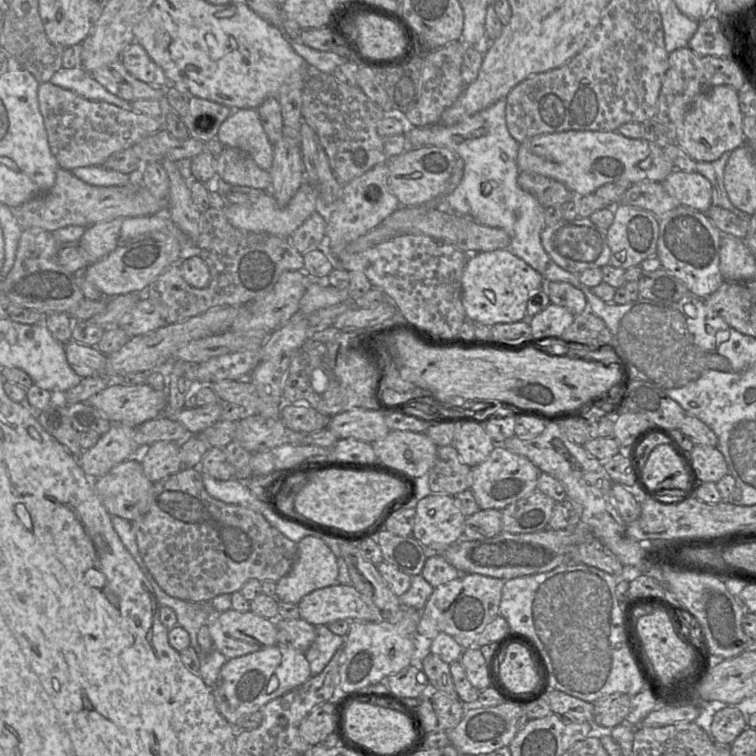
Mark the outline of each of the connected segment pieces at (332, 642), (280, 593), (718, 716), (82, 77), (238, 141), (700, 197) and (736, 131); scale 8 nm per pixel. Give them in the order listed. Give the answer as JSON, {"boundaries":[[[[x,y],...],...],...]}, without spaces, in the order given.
{"boundaries":[[[[327,625],[314,626],[316,628],[316,638],[305,652],[312,676],[322,672],[335,652],[343,647],[345,637],[334,634]]],[[[306,536],[297,544],[296,560],[291,570],[276,583],[276,598],[278,601],[298,604],[304,596],[314,590],[338,583],[337,578],[337,559],[331,549],[323,540]]],[[[720,706],[713,716],[710,735],[717,743],[731,744],[745,728],[743,714],[735,706]]],[[[61,67],[51,78],[50,82],[53,85],[70,90],[87,100],[106,102],[125,110],[131,109],[129,102],[107,91],[82,67],[72,69]]],[[[238,109],[221,124],[216,139],[224,147],[248,153],[263,170],[270,170],[273,145],[260,122],[256,109]]],[[[675,169],[661,184],[679,205],[704,213],[712,205],[712,185],[698,172],[684,172]]],[[[718,85],[698,96],[677,128],[676,144],[696,162],[713,162],[725,152],[732,152],[744,145],[743,117],[740,110],[738,91],[729,85]]]]}

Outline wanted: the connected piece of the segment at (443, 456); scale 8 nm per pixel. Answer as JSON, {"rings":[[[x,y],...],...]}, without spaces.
{"rings":[[[453,445],[438,447],[436,460],[428,472],[431,492],[455,496],[470,489],[471,469],[461,460]]]}

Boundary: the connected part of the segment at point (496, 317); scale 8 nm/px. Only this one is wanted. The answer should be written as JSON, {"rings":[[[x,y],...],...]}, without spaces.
{"rings":[[[507,248],[468,254],[461,285],[461,301],[467,320],[493,326],[497,323],[514,323],[522,320],[529,324],[531,317],[526,314],[528,298],[534,291],[545,288],[546,281],[539,272]]]}

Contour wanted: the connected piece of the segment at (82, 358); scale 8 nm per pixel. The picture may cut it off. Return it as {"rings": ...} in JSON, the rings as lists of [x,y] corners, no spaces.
{"rings":[[[70,340],[64,345],[64,350],[69,366],[81,378],[105,375],[106,355],[96,347]]]}

